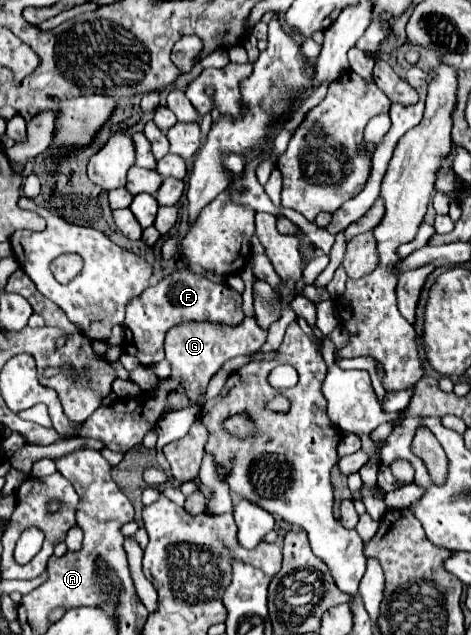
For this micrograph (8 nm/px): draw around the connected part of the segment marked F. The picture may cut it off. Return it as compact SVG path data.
M188 268L176 270L170 276L162 278L156 286L146 288L140 296L128 302L122 346L126 346L124 350L128 354L134 354L140 360L140 364L154 366L156 362L164 360L164 334L180 320L210 320L236 326L242 322L242 318L242 298L236 290L232 290L226 284L210 282L204 274L192 272Z

